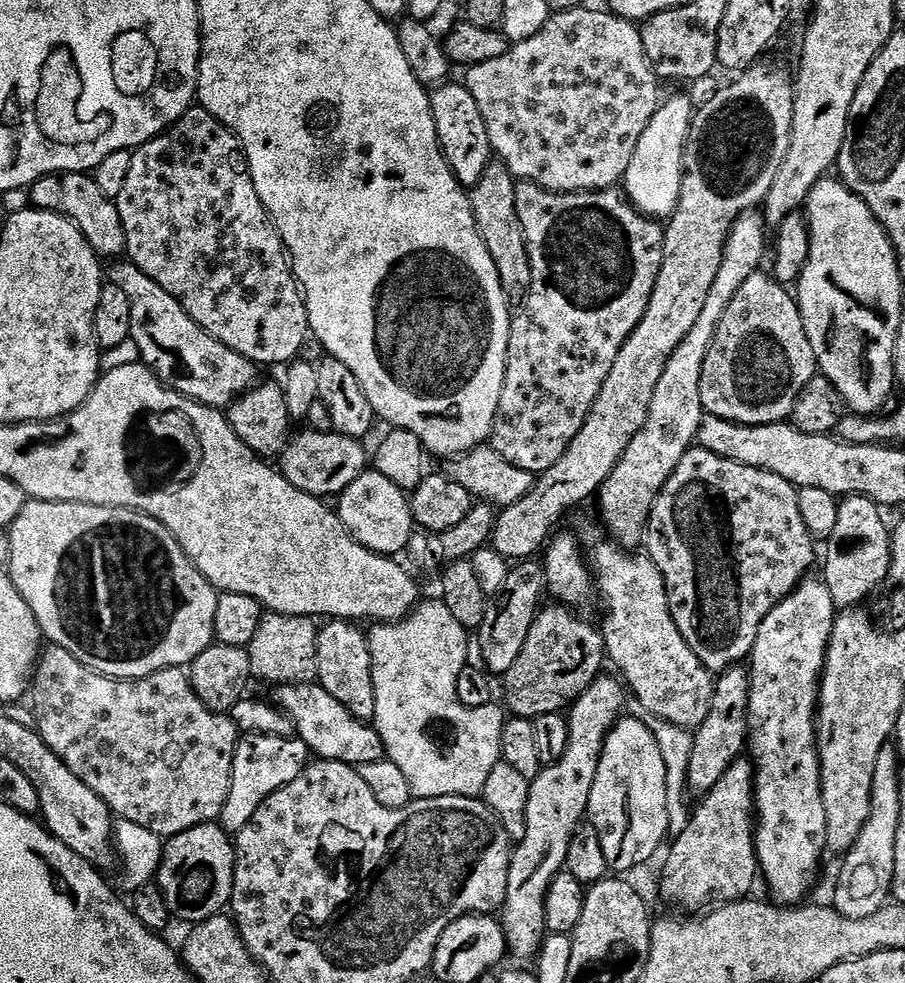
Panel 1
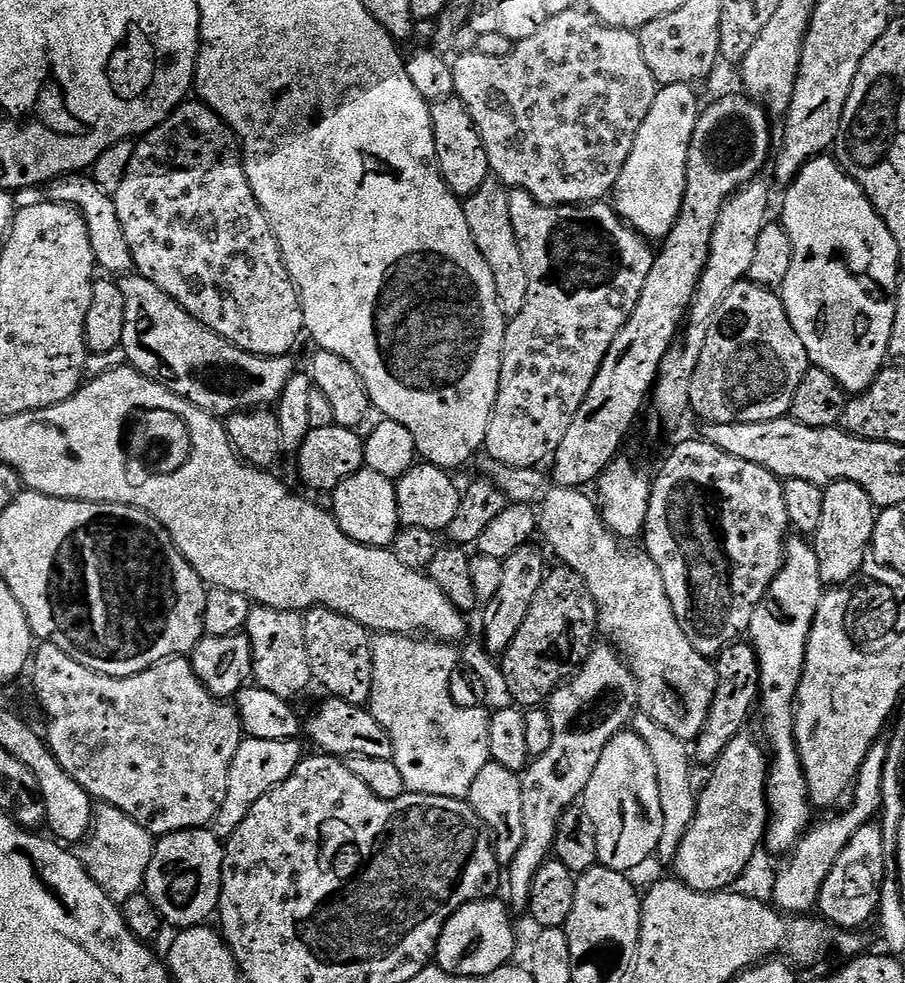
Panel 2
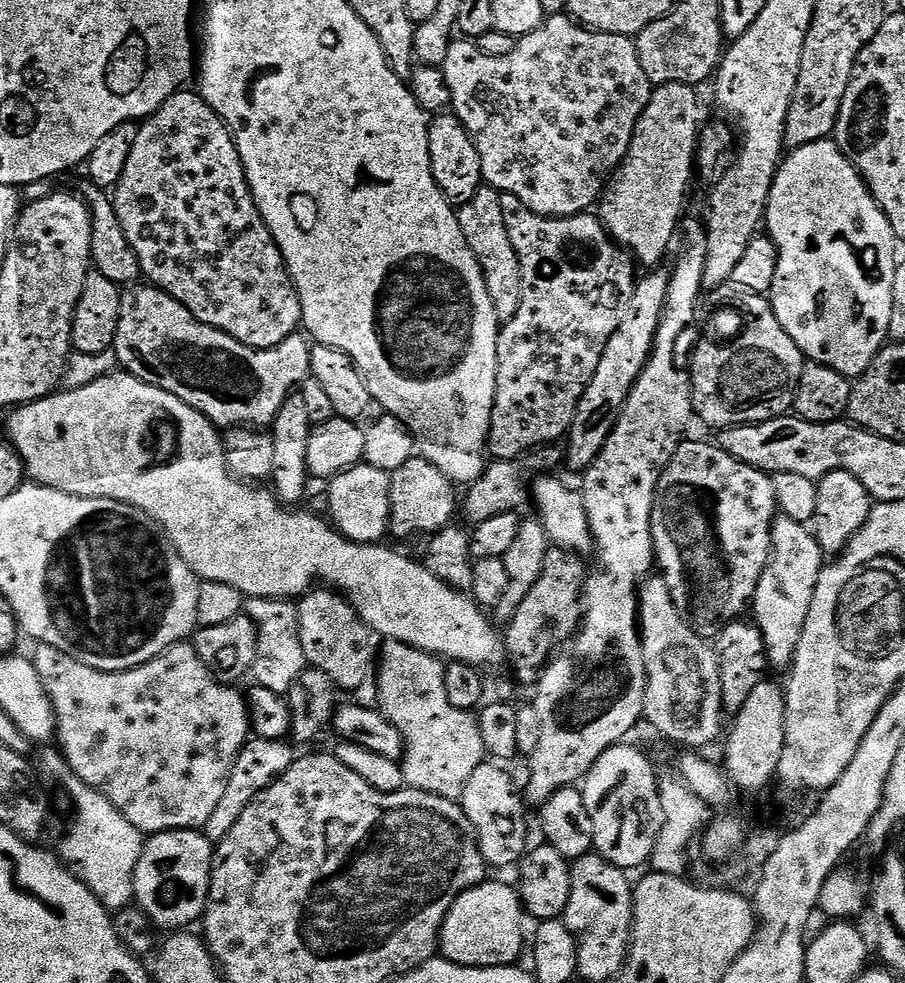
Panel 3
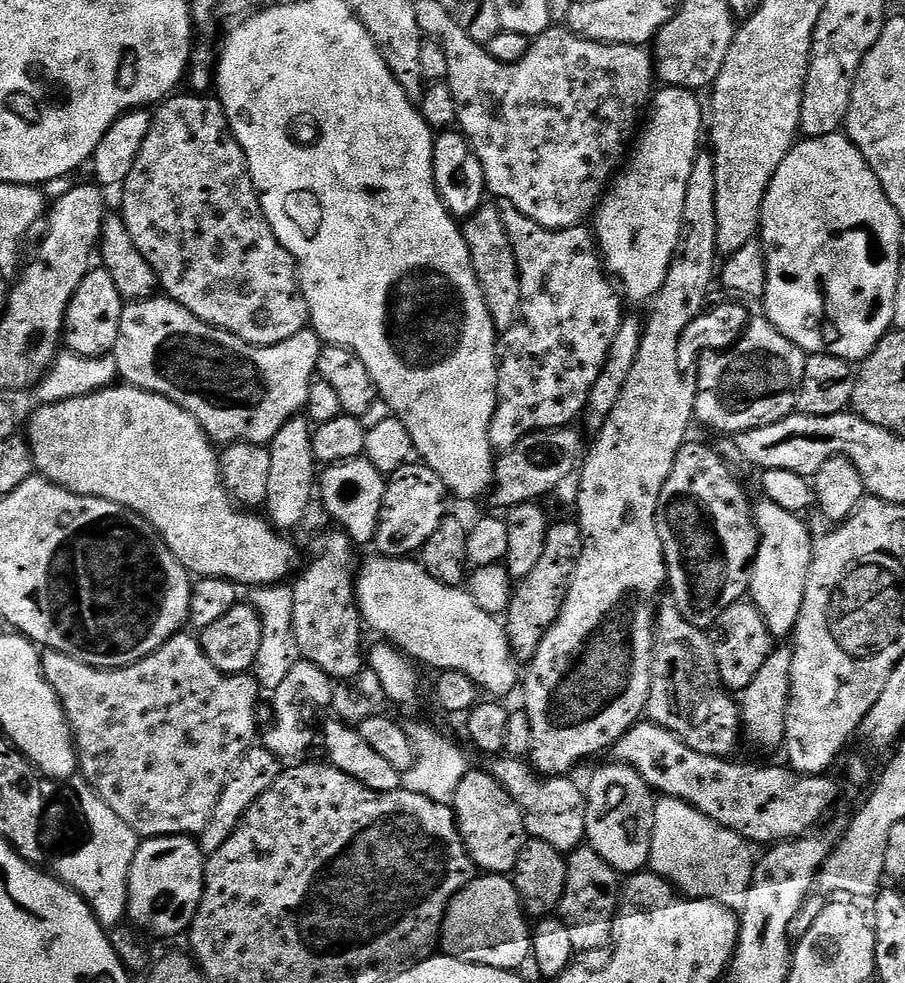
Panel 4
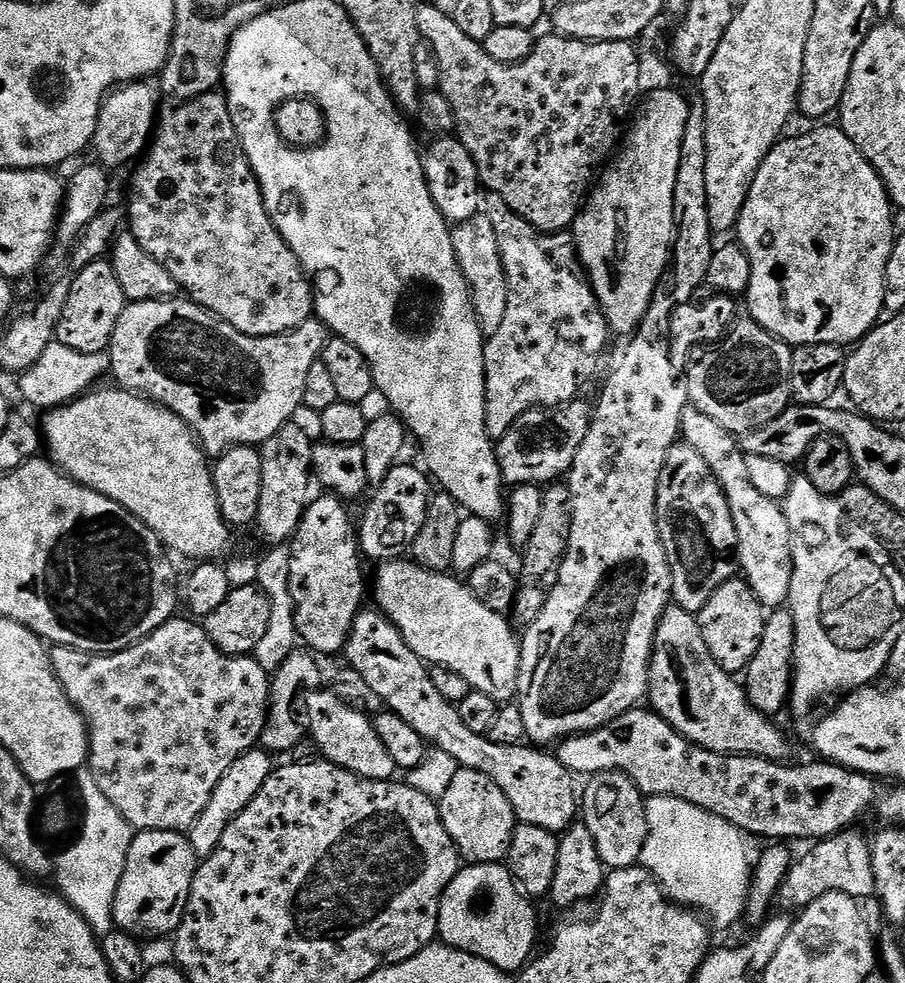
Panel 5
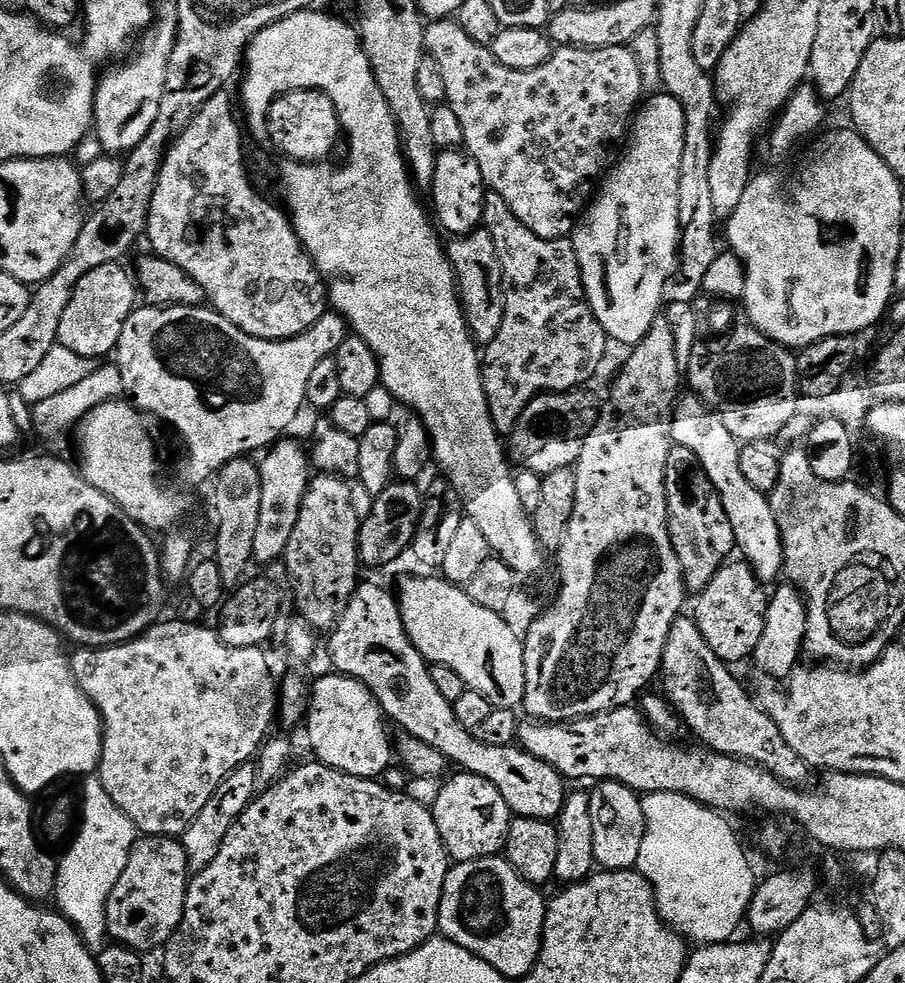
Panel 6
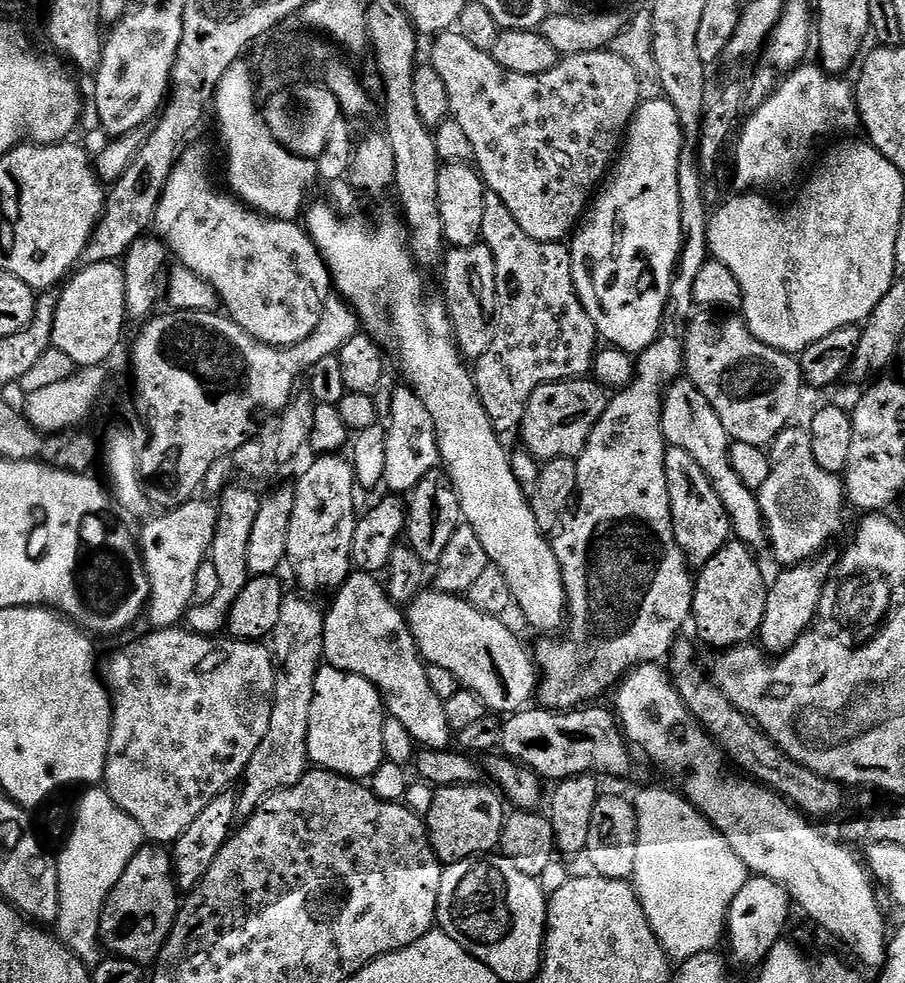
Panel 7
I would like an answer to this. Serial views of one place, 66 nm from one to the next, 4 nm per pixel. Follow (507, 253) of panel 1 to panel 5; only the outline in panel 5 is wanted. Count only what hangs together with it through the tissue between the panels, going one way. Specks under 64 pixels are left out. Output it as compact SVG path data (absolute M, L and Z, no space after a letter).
M478 214L452 228L452 241L456 257L464 268L464 277L468 279L468 288L472 292L472 304L476 307L480 329L485 334L494 333L498 326L502 326L508 305L508 278L504 273L498 234L494 234L494 226L490 226L486 217Z

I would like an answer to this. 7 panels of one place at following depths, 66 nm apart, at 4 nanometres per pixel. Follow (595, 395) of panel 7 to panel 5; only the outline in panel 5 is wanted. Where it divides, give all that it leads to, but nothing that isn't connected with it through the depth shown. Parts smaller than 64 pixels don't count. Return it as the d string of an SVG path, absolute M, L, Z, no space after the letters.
M577 398L562 408L549 408L528 412L523 422L512 428L496 445L496 459L500 462L500 476L505 485L513 489L523 484L548 486L572 471L572 463L586 442L586 434L592 425L593 409Z

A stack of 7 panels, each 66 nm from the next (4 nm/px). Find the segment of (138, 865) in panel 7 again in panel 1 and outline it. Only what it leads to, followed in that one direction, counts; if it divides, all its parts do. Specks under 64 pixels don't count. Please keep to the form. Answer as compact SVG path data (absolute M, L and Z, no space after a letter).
M219 823L199 824L171 837L164 845L164 857L155 879L162 890L162 898L166 898L169 913L185 920L188 926L221 915L232 903L235 861L233 837Z

